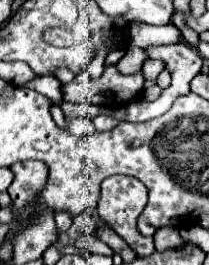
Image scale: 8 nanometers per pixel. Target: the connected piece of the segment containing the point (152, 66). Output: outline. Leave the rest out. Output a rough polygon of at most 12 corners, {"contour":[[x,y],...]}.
{"contour":[[146,59],[142,73],[146,79],[156,81],[164,63]]}

